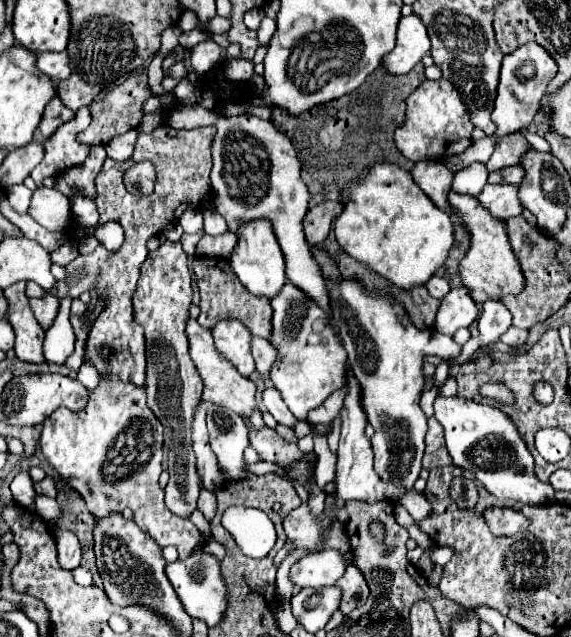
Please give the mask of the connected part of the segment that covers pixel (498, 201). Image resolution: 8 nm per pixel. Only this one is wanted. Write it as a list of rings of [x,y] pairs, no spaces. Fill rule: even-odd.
[[[486,185],[478,195],[478,201],[484,209],[488,209],[492,217],[502,221],[522,213],[522,205],[516,195],[516,185]]]

